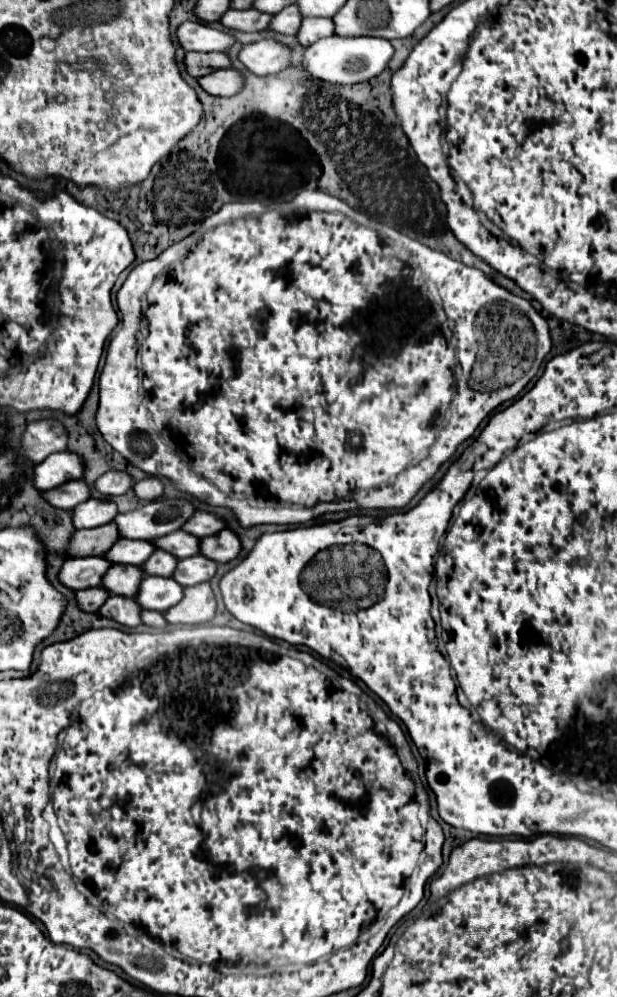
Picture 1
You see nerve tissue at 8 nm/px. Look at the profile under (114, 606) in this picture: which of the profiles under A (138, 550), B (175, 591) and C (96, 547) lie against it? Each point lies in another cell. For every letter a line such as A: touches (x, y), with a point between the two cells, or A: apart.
A: apart
B: touches (138, 602)
C: apart

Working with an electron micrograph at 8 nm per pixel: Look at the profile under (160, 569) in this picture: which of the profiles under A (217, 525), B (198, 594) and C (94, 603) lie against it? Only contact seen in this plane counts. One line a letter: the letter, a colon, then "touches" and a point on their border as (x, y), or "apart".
A: apart
B: apart
C: apart

